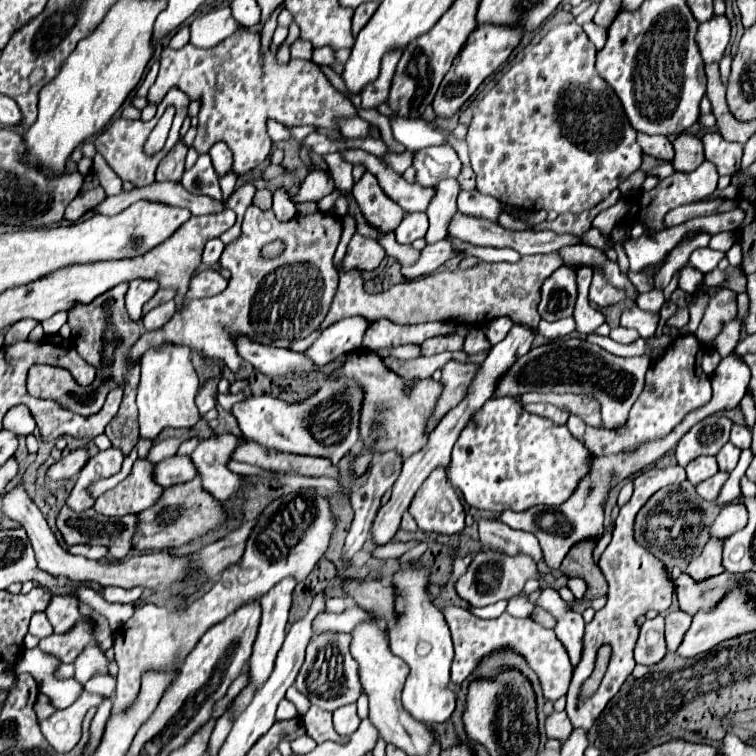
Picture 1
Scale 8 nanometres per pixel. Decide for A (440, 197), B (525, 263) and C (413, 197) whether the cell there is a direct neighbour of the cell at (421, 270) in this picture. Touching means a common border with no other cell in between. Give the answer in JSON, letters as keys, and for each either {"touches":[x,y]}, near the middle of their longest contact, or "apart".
{"A":{"touches":[437,240]},"B":{"touches":[421,277]},"C":"apart"}

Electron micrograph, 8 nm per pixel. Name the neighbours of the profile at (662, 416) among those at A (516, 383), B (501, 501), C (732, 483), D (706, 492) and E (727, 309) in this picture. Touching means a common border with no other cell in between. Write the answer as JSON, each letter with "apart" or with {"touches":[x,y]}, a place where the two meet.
{"A":{"touches":[632,405]},"B":{"touches":[579,440]},"C":"apart","D":"apart","E":{"touches":[699,341]}}

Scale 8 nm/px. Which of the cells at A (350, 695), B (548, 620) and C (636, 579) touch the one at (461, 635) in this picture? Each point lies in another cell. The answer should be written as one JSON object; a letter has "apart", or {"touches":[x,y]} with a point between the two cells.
{"A":"apart","B":{"touches":[540,624]},"C":{"touches":[569,682]}}

